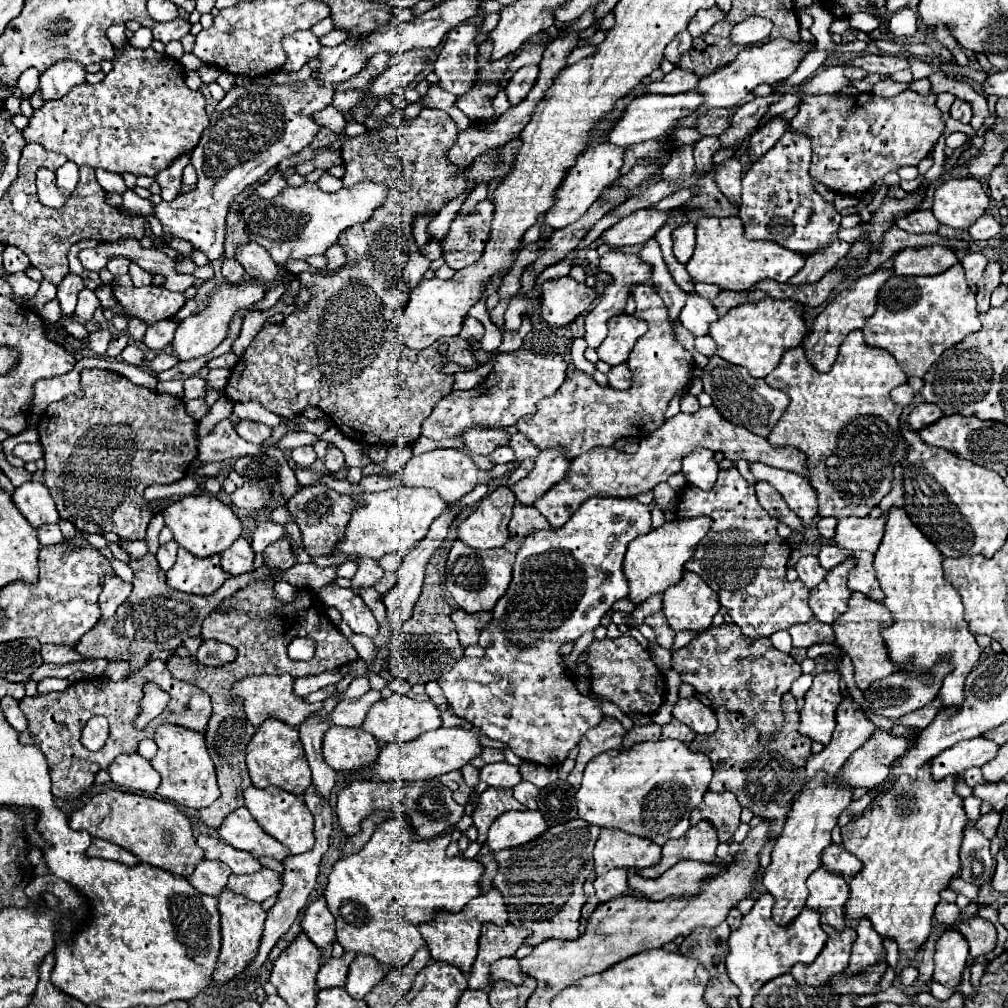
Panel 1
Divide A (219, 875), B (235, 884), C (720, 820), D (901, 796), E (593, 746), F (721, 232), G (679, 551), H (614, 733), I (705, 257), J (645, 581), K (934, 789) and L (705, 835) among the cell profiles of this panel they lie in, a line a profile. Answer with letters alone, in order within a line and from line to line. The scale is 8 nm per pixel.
A
B
C
D K
E H
F I
G J
L

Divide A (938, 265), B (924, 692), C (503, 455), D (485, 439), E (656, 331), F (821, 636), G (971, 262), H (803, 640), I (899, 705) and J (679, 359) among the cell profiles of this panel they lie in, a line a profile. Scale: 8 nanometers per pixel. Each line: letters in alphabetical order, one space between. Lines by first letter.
A
B I
C
D
E J
F H
G

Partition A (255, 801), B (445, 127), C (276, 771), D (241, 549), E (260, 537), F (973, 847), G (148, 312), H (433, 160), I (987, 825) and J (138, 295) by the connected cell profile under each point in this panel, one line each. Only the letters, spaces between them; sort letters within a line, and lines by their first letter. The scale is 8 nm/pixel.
A
B H
C
D
E
F
G J
I

